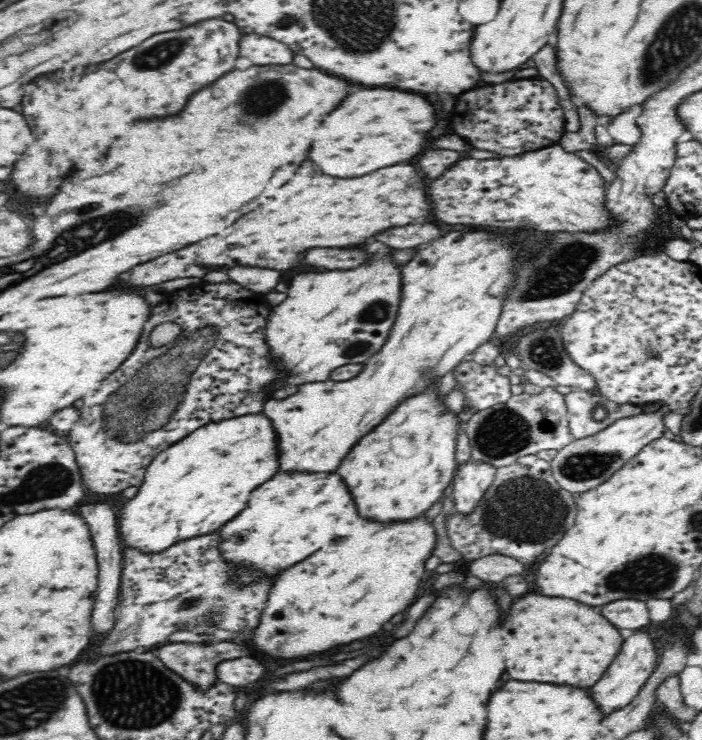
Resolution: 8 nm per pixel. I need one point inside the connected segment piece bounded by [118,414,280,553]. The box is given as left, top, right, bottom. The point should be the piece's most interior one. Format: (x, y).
(181, 496)

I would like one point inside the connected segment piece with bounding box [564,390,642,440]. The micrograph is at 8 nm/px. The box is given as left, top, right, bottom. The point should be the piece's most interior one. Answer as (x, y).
(588, 412)

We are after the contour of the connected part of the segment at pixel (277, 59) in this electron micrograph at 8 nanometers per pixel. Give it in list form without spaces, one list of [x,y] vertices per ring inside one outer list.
[[[242,36],[240,56],[248,58],[252,64],[262,64],[262,66],[292,62],[290,48],[267,36]]]

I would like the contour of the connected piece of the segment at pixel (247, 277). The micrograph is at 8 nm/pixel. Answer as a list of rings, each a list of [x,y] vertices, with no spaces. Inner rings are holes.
[[[232,266],[227,272],[230,279],[234,282],[246,286],[254,292],[270,292],[274,290],[276,282],[280,280],[278,270],[270,268],[258,268],[258,266]]]

